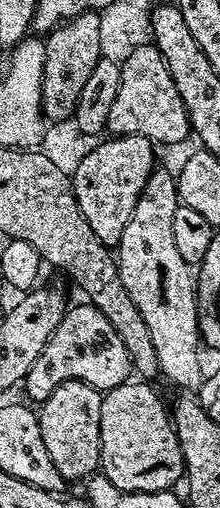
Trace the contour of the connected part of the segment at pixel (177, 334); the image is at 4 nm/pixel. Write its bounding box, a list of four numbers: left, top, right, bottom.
[116,168,204,392]

